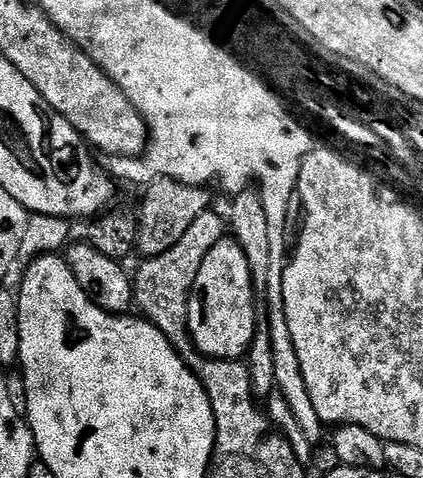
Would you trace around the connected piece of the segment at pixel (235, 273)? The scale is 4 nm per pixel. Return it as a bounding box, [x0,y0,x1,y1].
[189,236,259,360]

